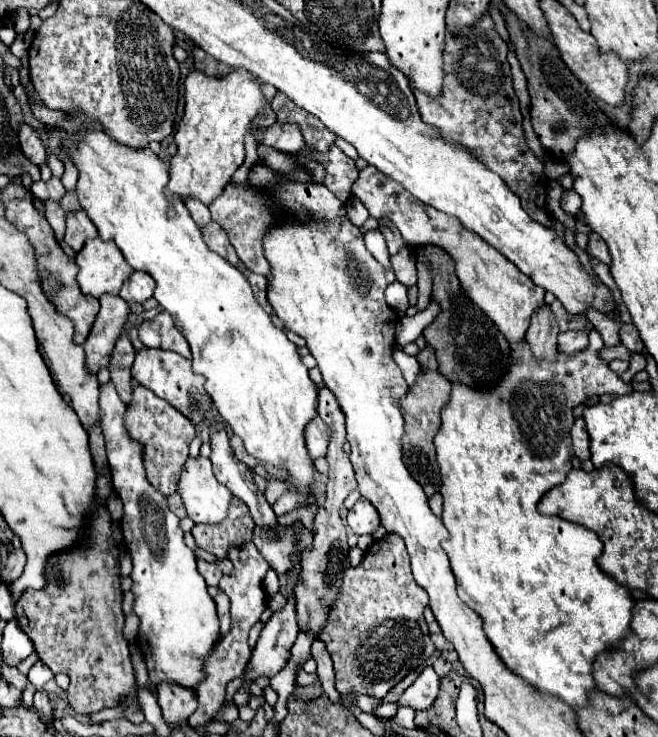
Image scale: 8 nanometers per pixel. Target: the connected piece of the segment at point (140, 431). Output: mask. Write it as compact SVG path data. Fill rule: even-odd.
M145 387L133 389L133 399L125 411L125 429L131 441L137 441L143 447L143 461L149 483L163 495L171 495L177 489L177 477L185 457L189 457L189 443L195 437L195 427L191 421L181 417L167 401L161 401L157 395L149 393Z

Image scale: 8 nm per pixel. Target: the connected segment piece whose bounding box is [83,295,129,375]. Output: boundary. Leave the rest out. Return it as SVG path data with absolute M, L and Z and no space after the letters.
M103 295L99 301L101 301L101 311L93 323L89 337L83 343L85 367L93 375L97 375L101 367L109 365L111 351L115 347L117 337L123 331L129 313L129 305L121 297Z

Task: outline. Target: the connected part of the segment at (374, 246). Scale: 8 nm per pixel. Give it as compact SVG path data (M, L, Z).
M373 229L373 231L365 233L365 245L367 245L367 249L371 251L371 255L373 255L385 269L391 269L391 265L389 265L389 251L387 251L385 239L383 239L383 235L381 235L379 229Z

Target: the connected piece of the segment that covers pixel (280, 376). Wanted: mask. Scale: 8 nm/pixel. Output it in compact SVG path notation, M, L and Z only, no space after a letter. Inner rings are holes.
M65 113L63 121L59 121L57 125L45 127L65 133L63 137L65 153L79 169L75 193L79 197L83 211L97 227L99 237L103 241L115 241L125 261L133 269L145 271L155 279L157 289L153 297L165 311L171 313L177 329L181 329L183 337L187 339L193 353L191 359L193 373L207 377L205 391L211 395L217 411L233 429L233 433L243 439L247 453L261 461L287 467L291 473L289 483L295 485L293 491L303 495L313 493L311 489L315 467L305 449L303 429L309 423L309 417L317 415L315 411L317 387L309 379L307 367L301 363L297 347L287 339L285 331L273 325L271 317L253 297L249 281L245 281L239 269L233 269L233 265L223 261L223 257L217 257L217 253L209 253L207 245L203 243L199 227L195 225L187 207L181 201L167 201L163 193L169 179L167 165L149 147L145 149L127 147L111 139L105 133L103 125L81 121L77 117L71 117L69 113ZM169 207L175 209L173 217L167 215Z

